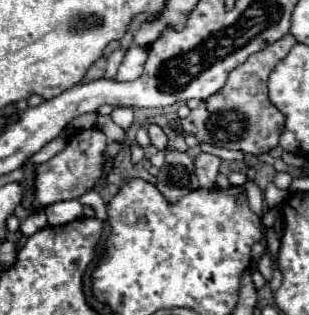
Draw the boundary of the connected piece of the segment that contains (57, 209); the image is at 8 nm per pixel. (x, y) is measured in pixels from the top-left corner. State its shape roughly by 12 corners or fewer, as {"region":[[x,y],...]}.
{"region":[[77,199],[47,205],[49,225],[65,225],[83,217]]}

